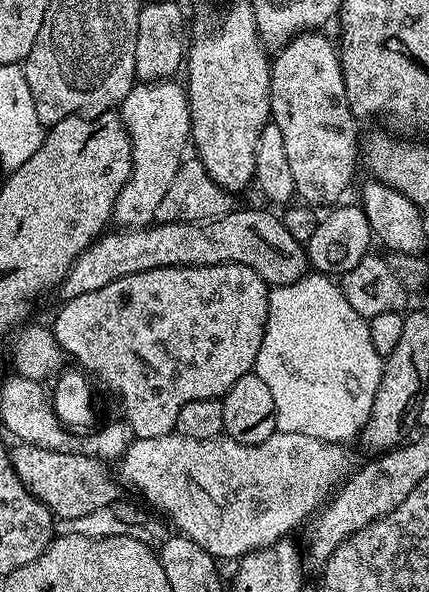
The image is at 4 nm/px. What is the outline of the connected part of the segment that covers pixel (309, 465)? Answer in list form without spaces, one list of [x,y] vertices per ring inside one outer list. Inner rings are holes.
[[[277,431],[267,437],[267,441],[255,445],[228,437],[196,439],[170,433],[163,437],[134,438],[119,460],[119,479],[124,486],[126,483],[134,487],[150,508],[162,511],[180,534],[207,549],[214,559],[237,561],[249,551],[270,547],[286,538],[292,527],[304,524],[334,494],[335,488],[351,471],[345,450],[342,444],[307,437],[307,433]]]

